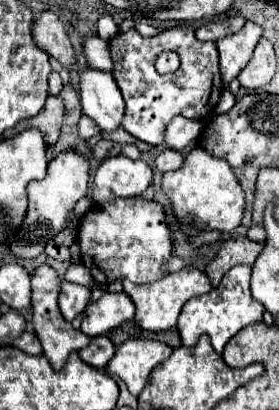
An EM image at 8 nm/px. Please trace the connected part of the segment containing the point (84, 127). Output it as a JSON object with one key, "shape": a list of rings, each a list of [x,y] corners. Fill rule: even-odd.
{"shape":[[[82,115],[80,123],[78,123],[78,135],[80,135],[82,139],[90,139],[90,137],[94,137],[94,135],[98,135],[98,133],[100,133],[100,127],[98,127],[90,117]]]}

